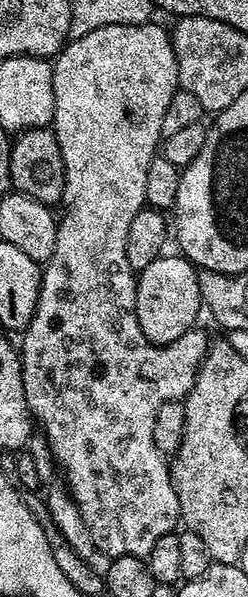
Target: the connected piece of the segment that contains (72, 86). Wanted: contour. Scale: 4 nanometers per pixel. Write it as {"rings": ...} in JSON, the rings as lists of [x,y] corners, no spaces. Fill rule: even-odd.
{"rings":[[[155,21],[138,23],[137,25],[105,25],[101,29],[93,29],[93,33],[72,38],[59,52],[53,63],[53,97],[55,98],[55,118],[53,130],[57,137],[57,145],[63,162],[63,198],[61,208],[63,215],[58,220],[57,245],[53,257],[42,268],[43,280],[39,286],[39,304],[31,318],[31,324],[22,332],[21,358],[23,361],[23,384],[25,385],[25,401],[31,410],[31,418],[36,424],[43,423],[43,431],[47,434],[47,443],[55,454],[57,462],[63,466],[67,474],[65,486],[70,491],[79,507],[81,517],[89,529],[89,537],[93,541],[98,554],[107,555],[108,560],[117,557],[137,557],[143,559],[161,541],[161,537],[172,534],[180,526],[179,502],[175,486],[171,480],[171,469],[168,460],[153,445],[153,421],[157,421],[157,409],[166,403],[177,403],[186,400],[193,389],[199,366],[207,356],[209,338],[200,329],[185,332],[180,339],[172,343],[151,343],[145,333],[141,333],[141,325],[137,321],[137,289],[135,280],[137,273],[129,265],[127,256],[127,238],[129,225],[133,225],[133,217],[143,210],[145,197],[145,176],[149,173],[151,160],[156,158],[157,148],[161,143],[161,121],[165,121],[165,109],[169,101],[173,101],[173,93],[180,90],[177,57],[171,44],[168,28],[158,27]]]}

